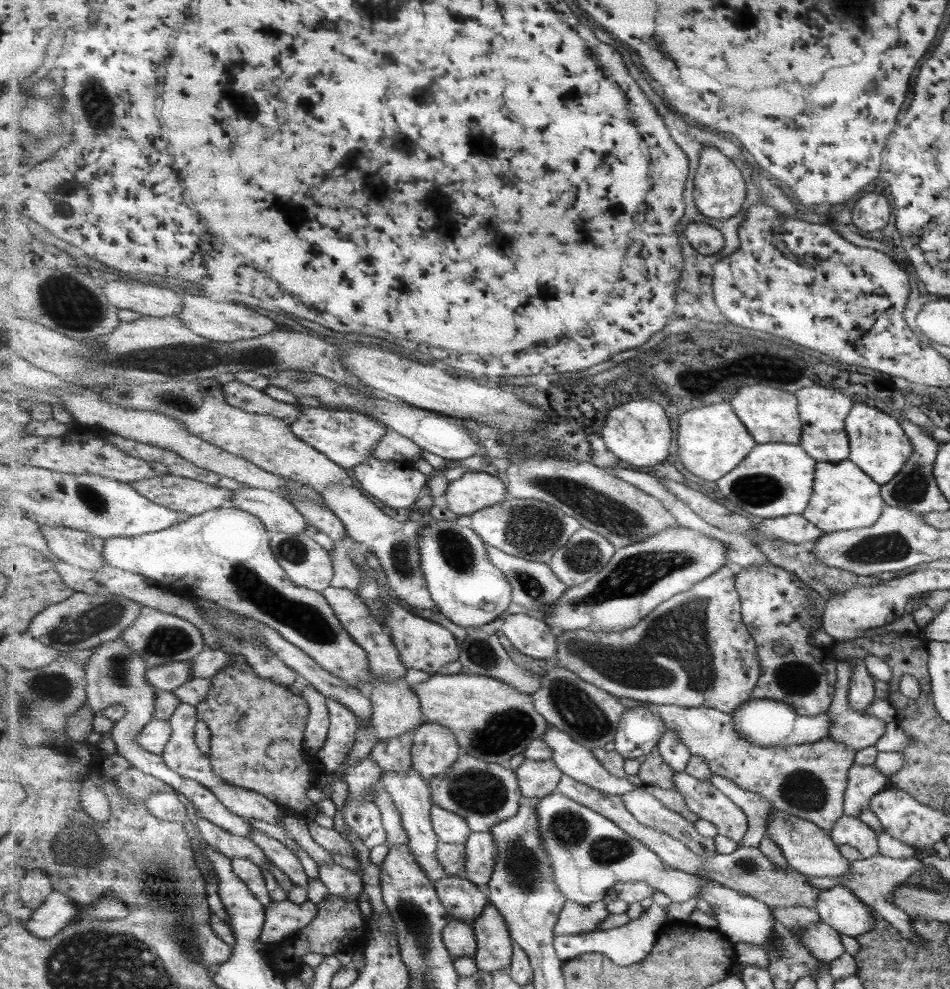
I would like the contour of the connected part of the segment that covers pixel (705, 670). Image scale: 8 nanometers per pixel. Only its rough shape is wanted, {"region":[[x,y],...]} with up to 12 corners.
{"region":[[734,566],[631,630],[557,632],[615,696],[731,713],[758,643]]}

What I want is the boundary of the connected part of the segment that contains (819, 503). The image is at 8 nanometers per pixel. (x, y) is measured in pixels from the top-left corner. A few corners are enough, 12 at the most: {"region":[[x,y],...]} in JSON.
{"region":[[848,458],[814,468],[801,512],[823,533],[870,527],[880,487]]}

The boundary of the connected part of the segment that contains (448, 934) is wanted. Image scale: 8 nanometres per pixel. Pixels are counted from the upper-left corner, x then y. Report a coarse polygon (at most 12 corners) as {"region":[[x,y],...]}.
{"region":[[454,918],[443,930],[453,958],[478,954],[471,923]]}

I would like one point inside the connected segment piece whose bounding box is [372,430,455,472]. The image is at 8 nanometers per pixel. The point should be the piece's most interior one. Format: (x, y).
(394, 447)

